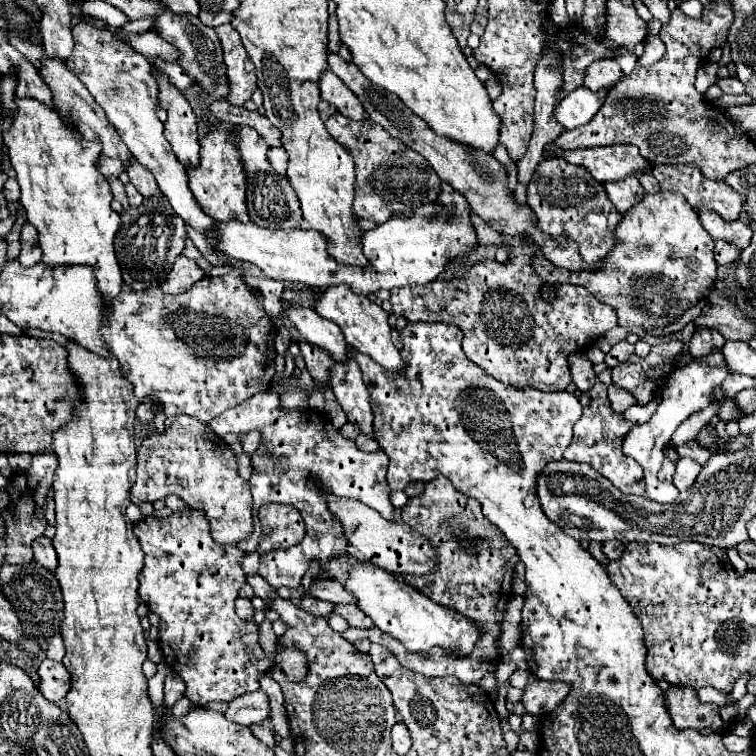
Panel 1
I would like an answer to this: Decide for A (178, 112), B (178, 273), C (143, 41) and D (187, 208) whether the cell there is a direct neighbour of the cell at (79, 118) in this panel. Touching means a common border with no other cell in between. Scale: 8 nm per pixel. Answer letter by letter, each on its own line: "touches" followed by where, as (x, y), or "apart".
A: apart
B: apart
C: apart
D: touches (99, 107)

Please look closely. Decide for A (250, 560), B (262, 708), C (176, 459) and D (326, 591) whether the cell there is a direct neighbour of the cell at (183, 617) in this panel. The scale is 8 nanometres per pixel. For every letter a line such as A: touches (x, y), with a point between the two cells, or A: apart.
A: touches (241, 564)
B: touches (243, 693)
C: touches (209, 529)
D: apart

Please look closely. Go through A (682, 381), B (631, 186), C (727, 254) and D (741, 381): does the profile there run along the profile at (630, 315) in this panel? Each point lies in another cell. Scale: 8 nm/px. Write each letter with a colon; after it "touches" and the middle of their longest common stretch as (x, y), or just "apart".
A: apart
B: touches (634, 205)
C: touches (713, 254)
D: apart

